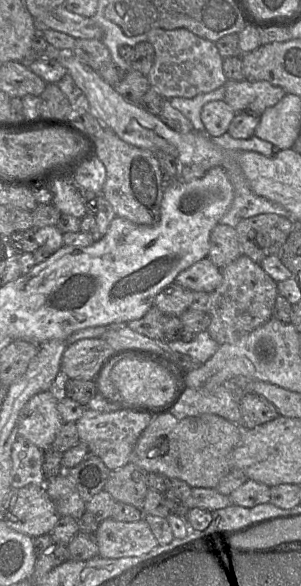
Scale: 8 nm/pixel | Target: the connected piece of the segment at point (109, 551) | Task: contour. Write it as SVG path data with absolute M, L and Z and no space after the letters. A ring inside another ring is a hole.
M107 518L99 523L95 539L98 556L103 558L141 556L159 545L144 519L121 522Z

